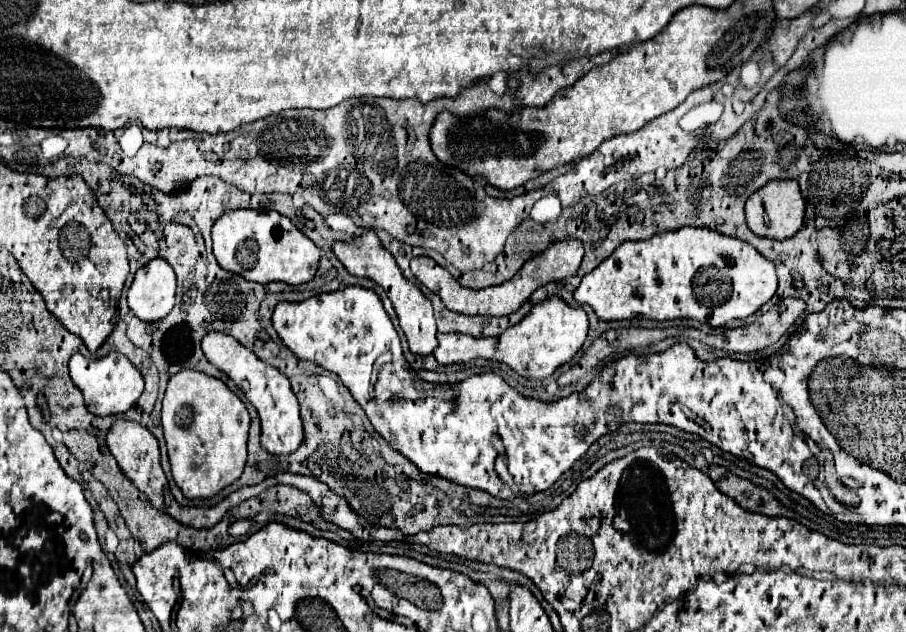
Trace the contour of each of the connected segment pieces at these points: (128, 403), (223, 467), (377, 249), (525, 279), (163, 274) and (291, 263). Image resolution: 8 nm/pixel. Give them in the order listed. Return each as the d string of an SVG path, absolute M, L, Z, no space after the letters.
M111 351L109 355L101 357L101 359L87 359L81 353L75 353L69 359L69 373L73 383L81 389L83 397L85 397L85 405L93 415L115 415L115 413L125 413L127 409L131 409L139 395L143 393L143 377L137 371L135 365L131 365L131 361L117 353Z
M181 369L169 379L167 393L163 399L163 431L167 437L167 451L171 461L171 473L187 499L209 499L221 489L237 481L247 463L247 431L249 413L245 403L219 379L205 375L201 371Z
M365 231L363 235L359 235L351 241L335 241L333 243L333 253L345 265L345 269L351 275L369 277L385 289L385 293L391 299L391 303L395 307L395 313L399 317L399 325L407 335L407 343L409 343L411 353L417 353L417 355L433 353L433 349L437 347L437 339L435 339L437 327L435 327L435 317L433 317L433 305L409 279L403 277L403 273L397 267L393 255L381 245L375 231Z
M563 239L563 241L549 245L543 253L539 253L537 257L527 261L523 265L523 269L513 279L509 279L501 285L479 289L479 291L473 291L469 287L461 287L451 277L451 273L445 267L441 267L439 263L435 263L431 257L413 257L411 259L411 271L429 291L437 293L441 297L441 301L451 311L463 313L463 315L487 315L487 317L491 317L491 315L511 315L531 297L531 293L535 289L539 289L551 281L563 281L563 279L573 277L581 265L581 259L583 259L583 243L577 239Z
M153 259L135 273L127 293L129 309L141 321L163 319L175 307L175 271L165 259Z
M233 209L221 215L213 225L213 251L223 269L263 285L271 281L289 285L307 283L315 277L321 257L321 249L273 209Z

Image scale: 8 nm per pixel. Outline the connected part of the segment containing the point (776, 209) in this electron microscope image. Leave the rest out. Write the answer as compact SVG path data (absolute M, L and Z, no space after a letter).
M769 181L765 187L755 191L747 199L745 215L747 215L749 229L759 237L787 239L795 235L797 229L801 229L803 217L805 217L805 201L801 197L797 181Z

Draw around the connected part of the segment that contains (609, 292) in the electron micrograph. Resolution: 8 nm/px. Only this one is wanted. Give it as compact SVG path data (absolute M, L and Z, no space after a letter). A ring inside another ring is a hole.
M681 227L645 241L625 241L587 273L575 301L589 305L601 321L643 317L651 321L695 319L723 327L731 319L747 319L777 289L775 265L749 243L711 229Z

